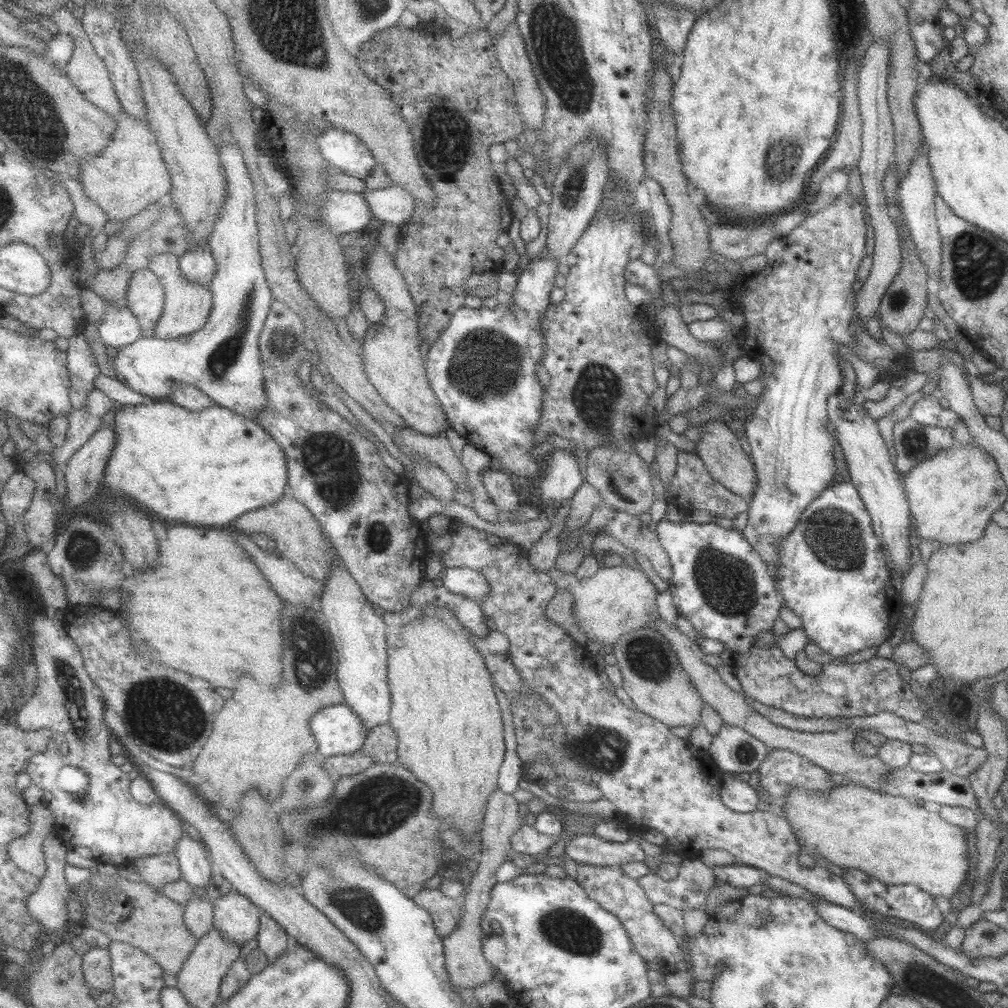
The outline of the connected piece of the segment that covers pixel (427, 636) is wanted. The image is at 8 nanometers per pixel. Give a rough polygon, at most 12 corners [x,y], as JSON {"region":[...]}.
{"region":[[453,610],[390,635],[397,762],[475,838],[508,753]]}

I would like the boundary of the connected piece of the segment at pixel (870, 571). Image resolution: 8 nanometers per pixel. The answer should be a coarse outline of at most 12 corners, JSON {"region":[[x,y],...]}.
{"region":[[838,479],[772,572],[834,658],[881,645],[903,605],[870,513]]}

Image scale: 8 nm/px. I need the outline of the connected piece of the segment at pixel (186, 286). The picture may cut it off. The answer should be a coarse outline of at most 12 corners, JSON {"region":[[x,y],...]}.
{"region":[[152,255],[167,288],[155,336],[176,340],[206,328],[212,288],[184,277],[181,257]]}

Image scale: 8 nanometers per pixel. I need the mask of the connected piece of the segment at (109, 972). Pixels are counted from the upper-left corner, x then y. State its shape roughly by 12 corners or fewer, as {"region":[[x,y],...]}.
{"region":[[109,947],[90,949],[85,975],[91,987],[114,992]]}

